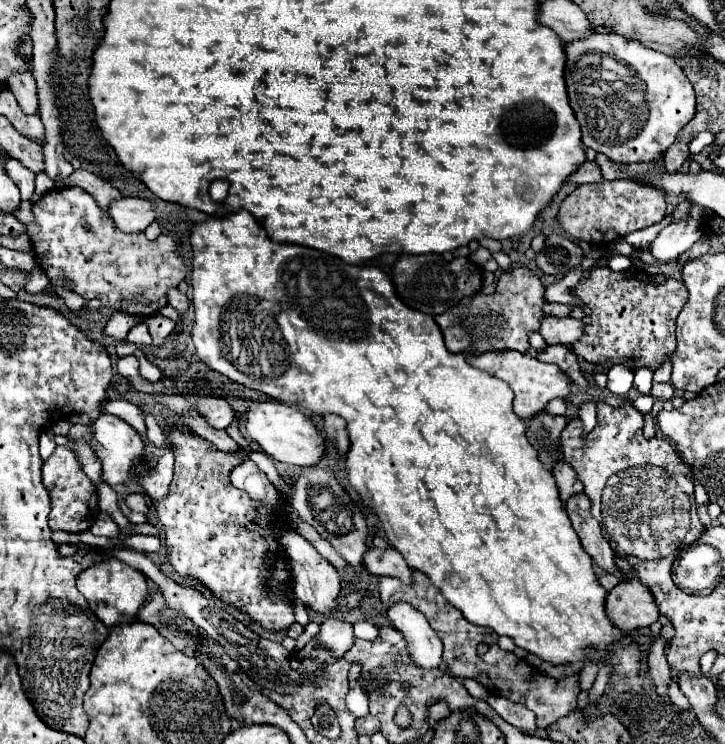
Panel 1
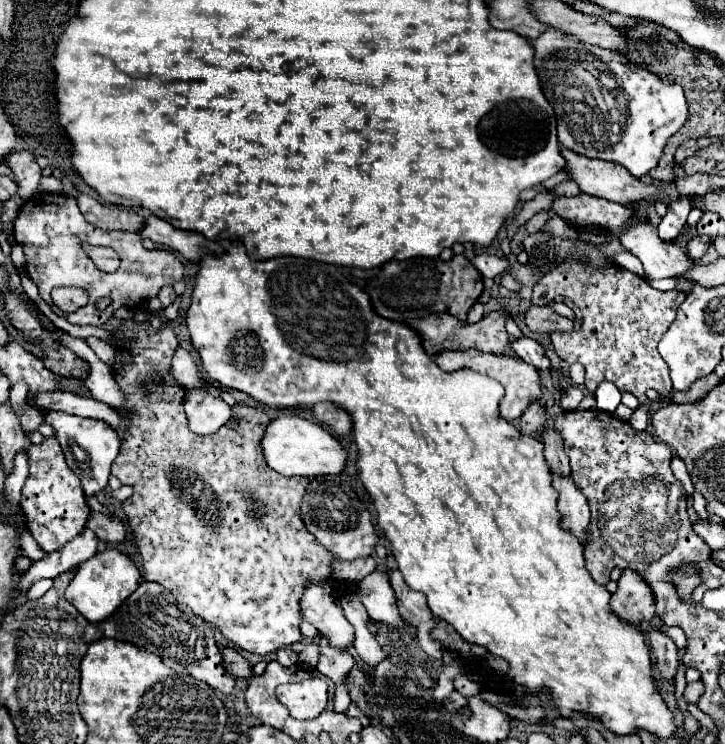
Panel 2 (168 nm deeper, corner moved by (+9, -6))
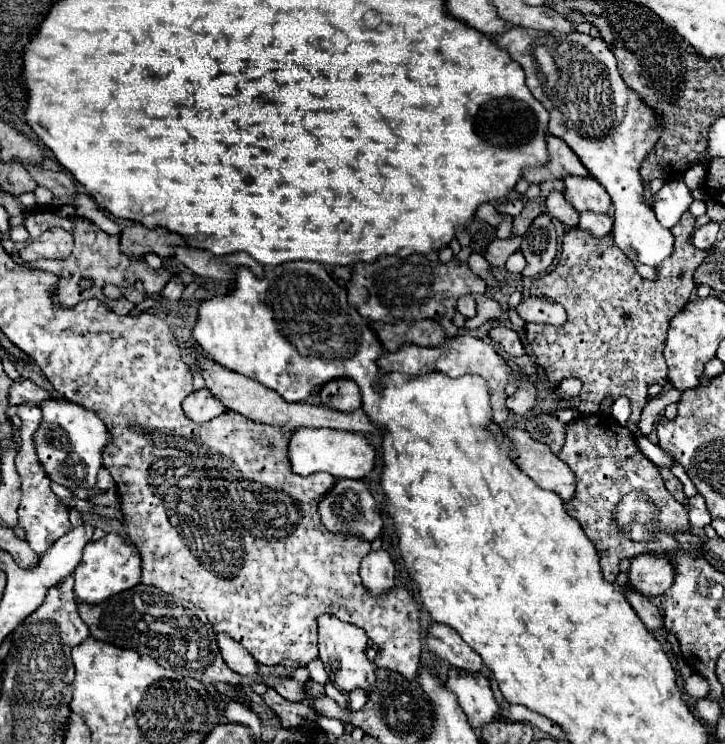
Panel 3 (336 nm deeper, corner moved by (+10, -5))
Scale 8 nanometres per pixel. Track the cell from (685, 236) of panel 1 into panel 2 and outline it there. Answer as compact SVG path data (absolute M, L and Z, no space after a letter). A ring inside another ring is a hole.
M679 196L669 204L667 214L661 218L661 224L657 226L659 230L659 238L665 242L673 242L681 236L683 226L687 224L687 214L691 210L691 204L687 202L687 198Z

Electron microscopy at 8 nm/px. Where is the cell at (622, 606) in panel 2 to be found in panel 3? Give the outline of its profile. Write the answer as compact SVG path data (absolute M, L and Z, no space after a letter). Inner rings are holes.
M642 553L632 559L628 585L646 597L664 593L674 583L674 563L670 553Z

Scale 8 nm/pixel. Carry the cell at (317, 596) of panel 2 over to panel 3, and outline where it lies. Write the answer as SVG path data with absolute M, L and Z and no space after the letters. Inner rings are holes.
M322 615L318 619L318 635L320 635L320 659L324 663L324 669L330 677L330 683L344 691L350 693L354 689L362 689L366 693L372 693L374 681L376 681L376 665L368 659L368 637L358 629L356 625L344 625L344 621L338 621L336 617Z

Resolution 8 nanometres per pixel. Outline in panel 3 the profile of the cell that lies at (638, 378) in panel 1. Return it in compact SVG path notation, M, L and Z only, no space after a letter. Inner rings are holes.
M620 397L612 403L612 417L620 423L620 425L626 425L628 417L630 417L630 401L626 397Z

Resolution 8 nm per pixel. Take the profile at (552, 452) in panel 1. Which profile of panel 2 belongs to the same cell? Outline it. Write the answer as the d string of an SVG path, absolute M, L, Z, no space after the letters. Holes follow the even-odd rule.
M533 402L521 416L521 434L539 438L547 428L547 412L539 402Z

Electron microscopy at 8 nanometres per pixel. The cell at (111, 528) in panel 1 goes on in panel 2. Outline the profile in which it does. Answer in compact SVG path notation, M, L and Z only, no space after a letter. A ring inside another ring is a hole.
M85 528L71 542L67 542L67 546L63 546L61 550L55 550L47 558L33 562L31 570L27 570L23 574L23 582L19 584L19 590L21 590L19 598L25 598L25 592L33 582L37 582L41 578L55 578L57 574L67 572L73 566L79 566L81 562L93 558L97 554L97 544L99 544L97 534L91 532L89 528Z

